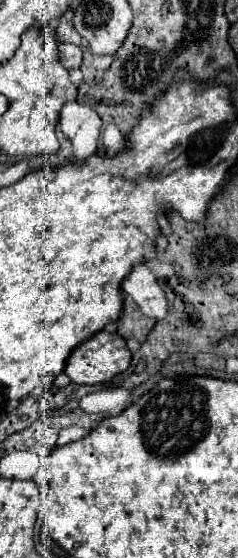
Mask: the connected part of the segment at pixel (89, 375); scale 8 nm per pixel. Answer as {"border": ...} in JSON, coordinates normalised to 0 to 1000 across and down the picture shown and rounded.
{"border":[[[437,590],[311,625],[269,668],[336,690],[454,686],[546,658],[546,640],[521,604]]]}

